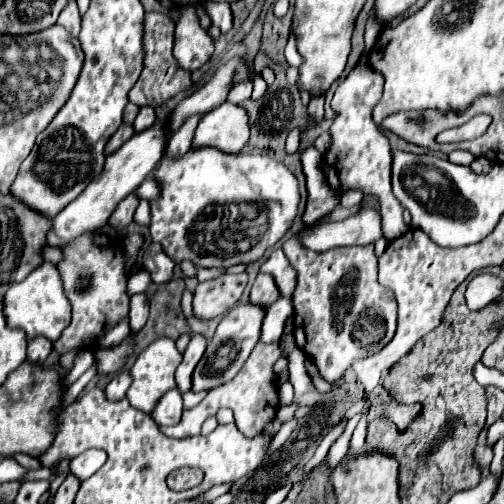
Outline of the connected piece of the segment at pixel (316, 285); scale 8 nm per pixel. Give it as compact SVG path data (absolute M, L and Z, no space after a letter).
M292 236L282 246L286 258L298 272L298 286L294 292L294 336L296 344L316 362L320 374L328 382L336 382L344 376L348 366L360 358L380 352L388 340L396 334L398 314L394 296L376 282L378 262L374 244L368 246L338 246L326 252L314 252L300 244L300 236Z

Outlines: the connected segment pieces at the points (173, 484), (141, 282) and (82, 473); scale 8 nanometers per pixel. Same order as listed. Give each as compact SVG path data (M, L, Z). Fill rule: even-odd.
M180 468L180 470L170 472L166 482L170 488L192 488L202 482L202 476L204 474L198 468Z
M145 269L137 270L134 275L133 273L129 276L128 280L128 294L145 292L147 287L152 283L150 274Z
M90 448L90 450L78 454L76 458L70 460L70 472L74 476L78 476L80 480L86 480L98 468L102 468L104 462L106 462L106 452L100 450L100 448Z

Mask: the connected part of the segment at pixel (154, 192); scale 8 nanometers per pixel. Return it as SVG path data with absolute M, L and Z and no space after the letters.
M148 176L148 178L140 184L140 188L136 190L136 196L138 196L138 198L146 198L146 200L156 200L156 198L160 196L160 192L162 192L160 182L158 182L154 176Z

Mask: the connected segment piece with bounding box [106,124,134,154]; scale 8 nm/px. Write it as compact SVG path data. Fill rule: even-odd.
M122 124L118 130L116 130L116 134L108 140L108 144L106 144L106 154L112 154L114 150L118 150L130 136L134 134L134 130L132 130L132 126L128 126L128 124Z

